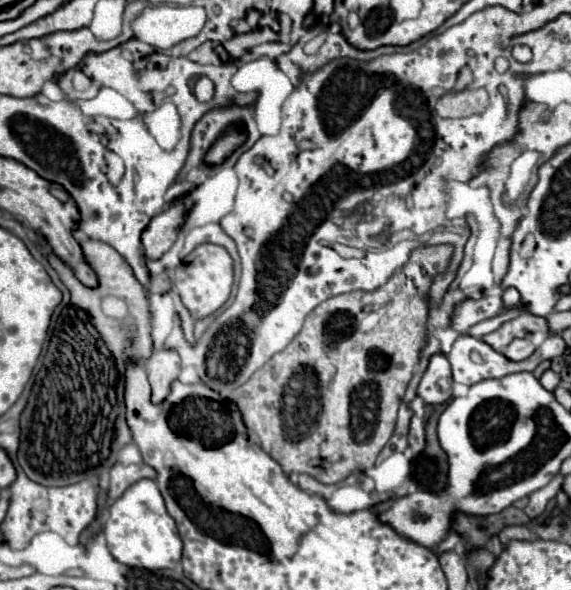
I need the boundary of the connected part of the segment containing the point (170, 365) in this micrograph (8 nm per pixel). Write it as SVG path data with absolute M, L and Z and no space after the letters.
M156 349L146 361L146 369L152 385L152 401L160 403L170 393L170 383L178 379L180 355L174 349Z

